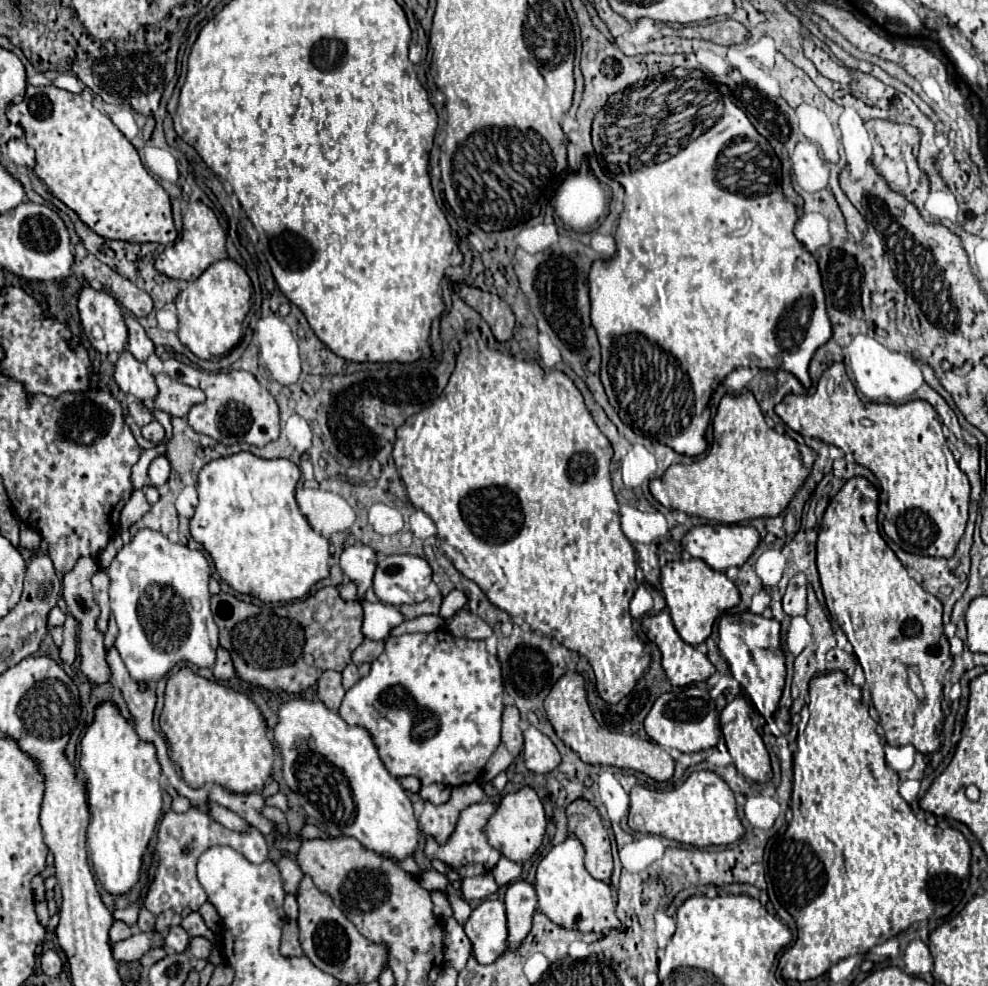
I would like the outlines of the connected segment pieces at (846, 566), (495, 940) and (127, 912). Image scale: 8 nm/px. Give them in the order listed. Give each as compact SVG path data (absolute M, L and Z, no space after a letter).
M853 477L849 479L841 491L831 499L827 511L823 515L821 521L821 529L819 529L819 539L816 542L816 565L819 567L819 577L821 577L821 587L825 597L825 605L831 613L831 617L841 625L841 629L845 631L849 643L855 649L855 655L859 659L859 663L863 665L865 677L867 677L867 685L871 689L871 699L873 699L873 707L877 709L879 717L881 717L881 727L885 731L885 739L889 745L913 745L917 751L921 753L933 753L941 747L941 731L943 731L943 711L941 711L941 695L943 695L943 679L945 673L949 671L953 657L949 653L949 641L943 635L943 623L941 623L941 613L943 607L941 603L927 593L915 579L909 577L907 569L901 565L901 561L897 559L897 555L893 553L893 549L885 543L885 539L879 535L879 527L877 527L877 505L879 505L879 491L875 489L873 483L869 483L865 477Z
M499 899L483 901L465 923L465 933L473 943L473 955L479 963L493 963L507 949L505 903Z
M142 902L140 904L134 904L125 909L116 909L113 912L113 916L116 920L122 920L128 925L135 925L137 923L141 906L143 907Z

